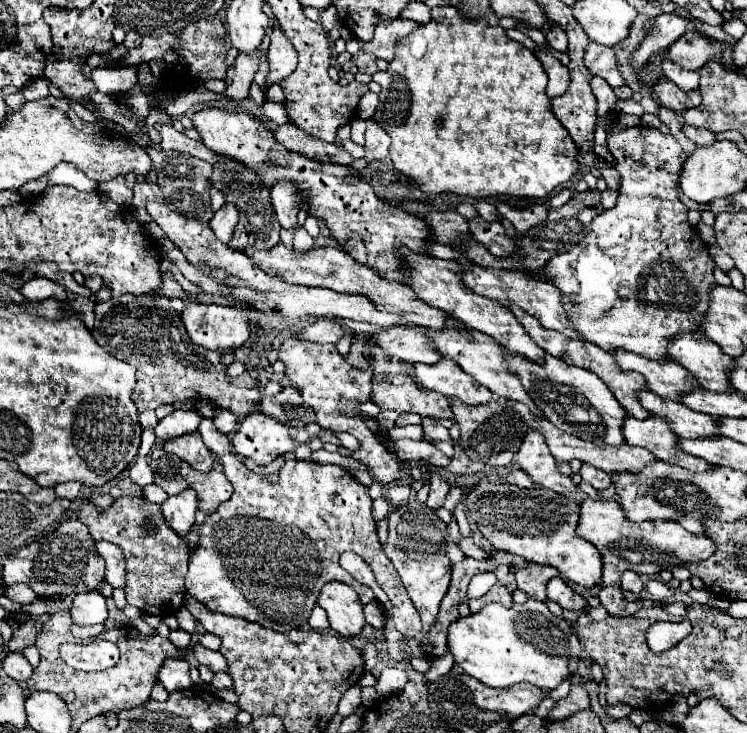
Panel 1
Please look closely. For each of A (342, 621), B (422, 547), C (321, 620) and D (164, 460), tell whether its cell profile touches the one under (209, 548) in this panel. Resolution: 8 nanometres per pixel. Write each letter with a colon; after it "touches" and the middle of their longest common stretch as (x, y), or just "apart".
A: touches (342, 583)
B: touches (406, 593)
C: touches (310, 614)
D: apart

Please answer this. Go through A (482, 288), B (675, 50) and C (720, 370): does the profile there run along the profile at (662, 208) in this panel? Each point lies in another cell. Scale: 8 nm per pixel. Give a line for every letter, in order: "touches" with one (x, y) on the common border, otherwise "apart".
A: touches (566, 309)
B: apart
C: touches (676, 336)

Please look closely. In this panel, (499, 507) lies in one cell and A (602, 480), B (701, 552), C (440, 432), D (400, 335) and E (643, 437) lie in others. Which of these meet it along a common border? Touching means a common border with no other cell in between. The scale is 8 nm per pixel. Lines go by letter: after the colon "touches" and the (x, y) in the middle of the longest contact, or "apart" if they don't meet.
A: apart
B: touches (589, 541)
C: apart
D: apart
E: apart

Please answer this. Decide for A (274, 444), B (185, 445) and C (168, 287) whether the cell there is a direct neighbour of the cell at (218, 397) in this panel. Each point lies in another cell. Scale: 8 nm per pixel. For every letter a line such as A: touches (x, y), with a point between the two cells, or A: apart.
A: touches (248, 414)
B: apart
C: touches (163, 294)

